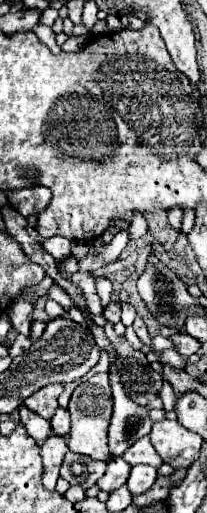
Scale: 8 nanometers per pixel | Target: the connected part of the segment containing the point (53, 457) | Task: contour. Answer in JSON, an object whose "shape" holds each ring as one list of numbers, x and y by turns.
{"shape":[[50,436,50,438,46,438,46,442,40,446,40,456,42,456,42,460,44,460,42,482,44,482,46,490,54,490,54,488,56,488,60,462,64,460,64,454,66,454,66,452,68,452,68,446,66,446,66,438,62,438,62,436]]}

